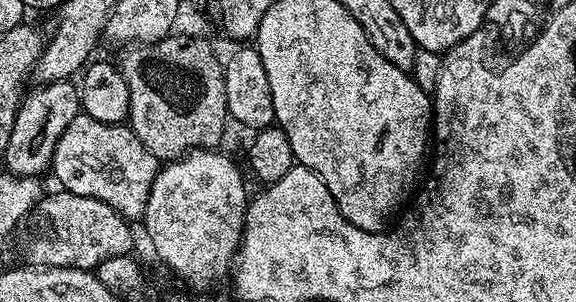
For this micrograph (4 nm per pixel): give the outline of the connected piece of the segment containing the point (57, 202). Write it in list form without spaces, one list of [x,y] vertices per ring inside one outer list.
[[[63,191],[55,192],[49,192],[40,198],[31,218],[33,221],[32,230],[28,233],[27,257],[31,264],[95,271],[102,259],[110,259],[119,253],[133,252],[129,218],[123,217],[118,211],[114,211],[114,207],[98,199]]]

